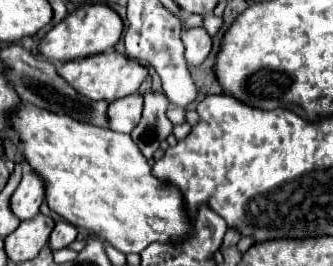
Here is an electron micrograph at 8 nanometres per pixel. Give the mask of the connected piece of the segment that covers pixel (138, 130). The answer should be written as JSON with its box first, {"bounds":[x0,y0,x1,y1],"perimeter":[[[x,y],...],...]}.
{"bounds":[132,92,172,158],"perimeter":[[[160,92],[144,96],[144,112],[140,124],[132,132],[132,140],[138,144],[140,152],[146,158],[152,158],[160,142],[172,132],[172,122],[166,116],[168,98]]]}

